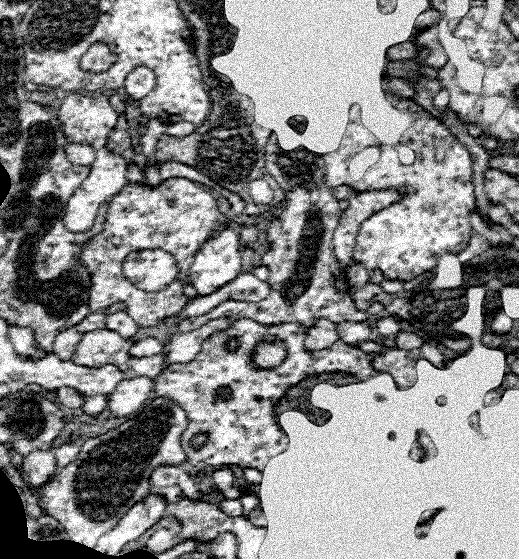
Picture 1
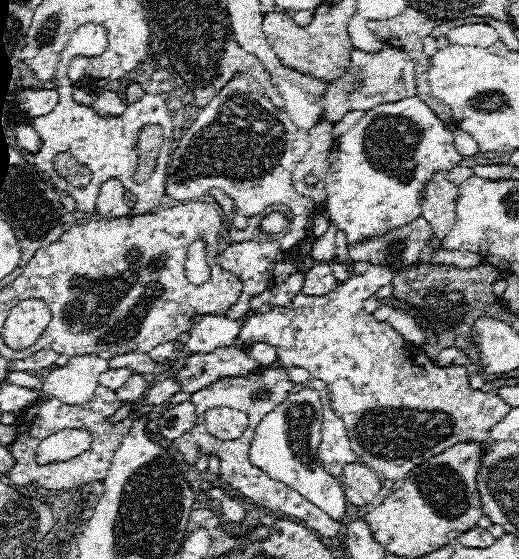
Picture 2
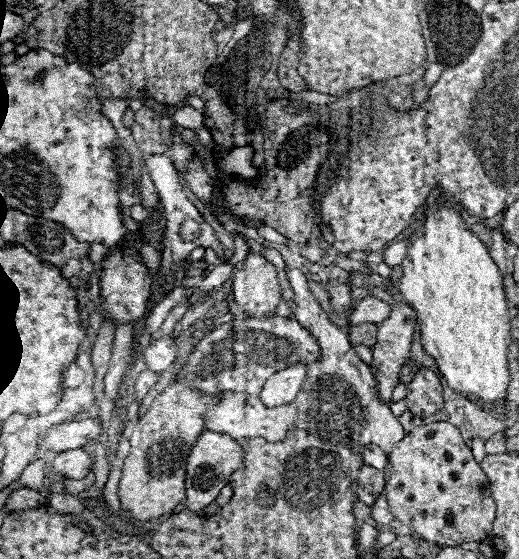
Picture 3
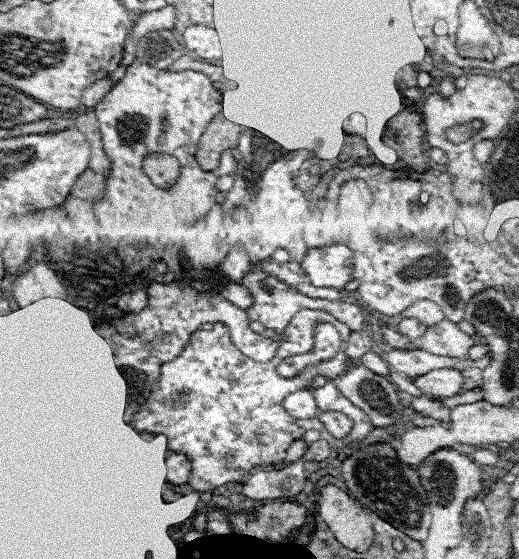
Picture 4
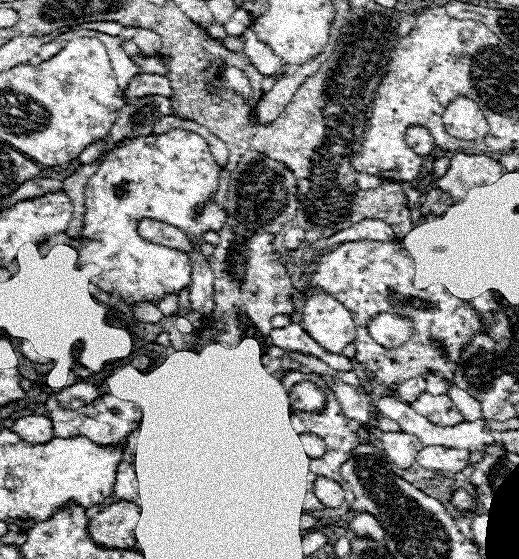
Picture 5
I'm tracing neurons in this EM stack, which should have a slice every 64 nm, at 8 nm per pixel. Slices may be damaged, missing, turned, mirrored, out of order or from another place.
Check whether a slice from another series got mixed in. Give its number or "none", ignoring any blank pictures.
3

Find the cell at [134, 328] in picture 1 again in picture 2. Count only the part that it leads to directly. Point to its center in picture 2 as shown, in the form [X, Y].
[114, 379]

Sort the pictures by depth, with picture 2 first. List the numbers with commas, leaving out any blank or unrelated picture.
2, 4, 5, 1

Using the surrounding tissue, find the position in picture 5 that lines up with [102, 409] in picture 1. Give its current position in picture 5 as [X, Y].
[429, 470]

